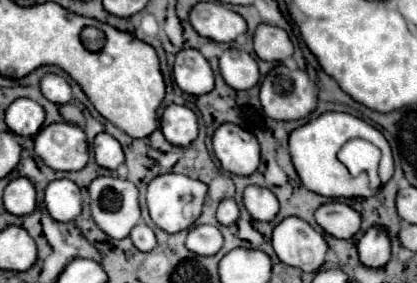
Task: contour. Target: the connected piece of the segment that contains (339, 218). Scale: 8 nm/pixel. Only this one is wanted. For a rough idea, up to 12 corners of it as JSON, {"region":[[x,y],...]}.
{"region":[[343,202],[319,206],[315,220],[327,234],[353,238],[359,212]]}

